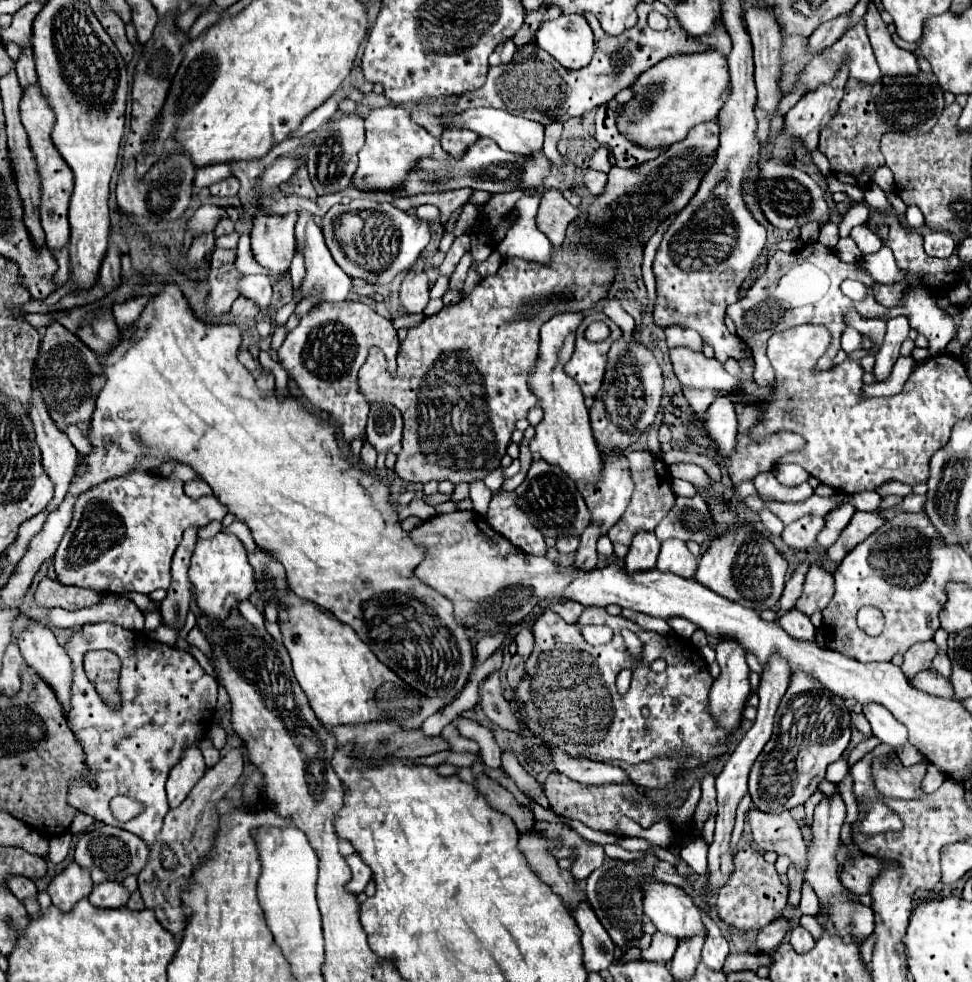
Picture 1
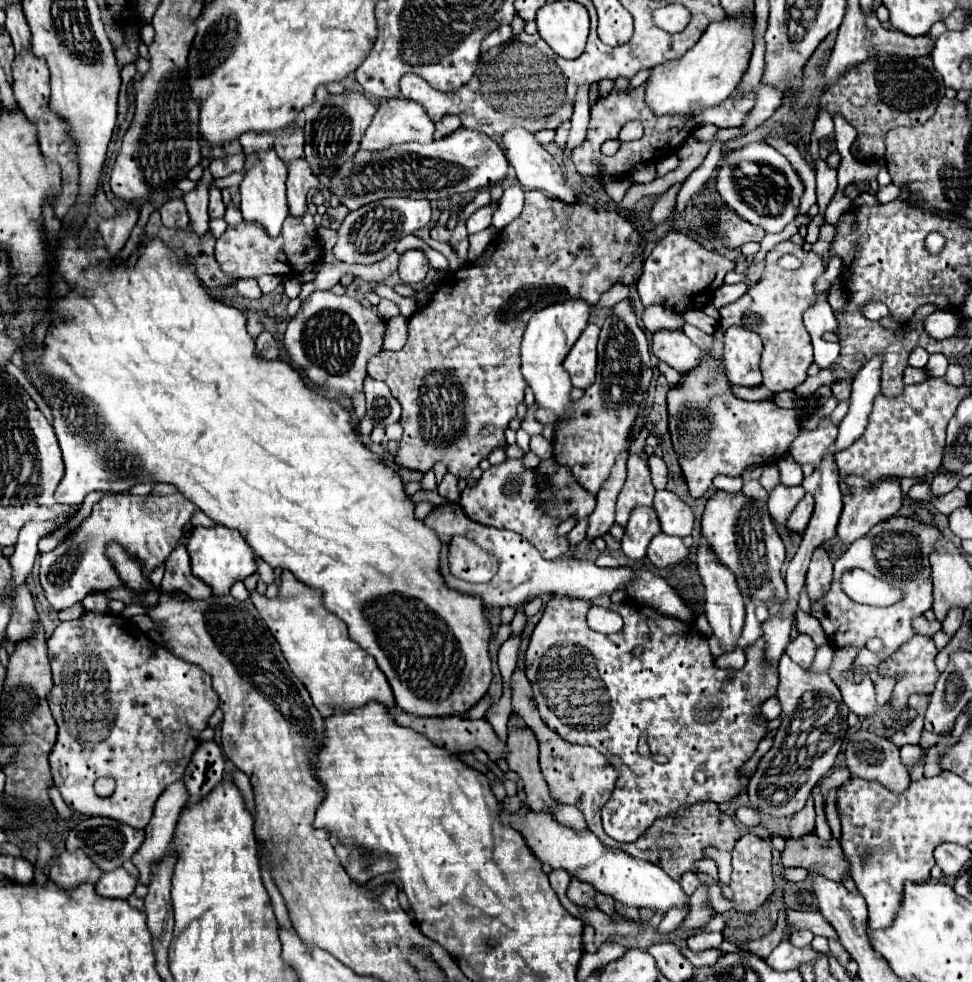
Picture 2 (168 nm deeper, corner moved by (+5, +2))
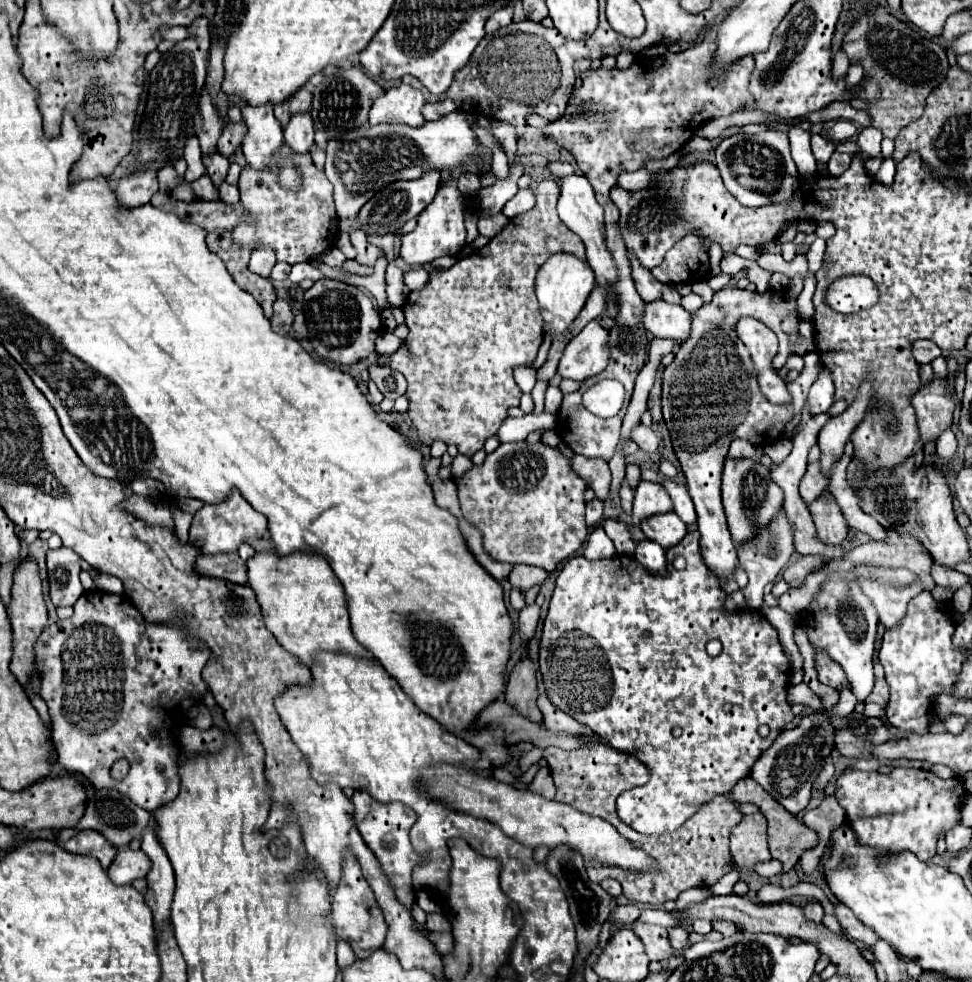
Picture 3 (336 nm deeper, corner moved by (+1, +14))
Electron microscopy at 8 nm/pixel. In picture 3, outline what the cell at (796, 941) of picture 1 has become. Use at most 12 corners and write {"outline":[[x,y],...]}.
{"outline":[[820,903],[804,907],[806,917],[814,923],[822,923],[824,909]]}

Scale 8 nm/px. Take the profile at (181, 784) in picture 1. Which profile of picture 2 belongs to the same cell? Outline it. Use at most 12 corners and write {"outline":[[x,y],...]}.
{"outline":[[182,781],[158,799],[146,839],[132,855],[140,883],[150,885],[188,801]]}

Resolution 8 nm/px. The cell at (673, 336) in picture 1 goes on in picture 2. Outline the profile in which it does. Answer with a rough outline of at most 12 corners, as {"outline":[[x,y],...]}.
{"outline":[[648,305],[642,323],[650,333],[678,329],[684,321],[662,305]]}

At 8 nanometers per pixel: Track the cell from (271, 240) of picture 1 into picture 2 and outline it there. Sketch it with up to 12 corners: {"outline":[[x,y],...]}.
{"outline":[[270,151],[240,183],[242,215],[278,237],[288,215],[286,165]]}

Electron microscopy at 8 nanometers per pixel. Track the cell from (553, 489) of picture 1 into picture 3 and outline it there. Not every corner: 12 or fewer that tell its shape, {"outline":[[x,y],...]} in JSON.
{"outline":[[570,457],[574,473],[604,501],[610,469],[602,459]]}

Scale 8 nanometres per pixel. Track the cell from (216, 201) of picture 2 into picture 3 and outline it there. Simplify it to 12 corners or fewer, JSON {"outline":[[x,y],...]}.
{"outline":[[220,153],[206,159],[206,169],[216,189],[226,179],[230,161]]}

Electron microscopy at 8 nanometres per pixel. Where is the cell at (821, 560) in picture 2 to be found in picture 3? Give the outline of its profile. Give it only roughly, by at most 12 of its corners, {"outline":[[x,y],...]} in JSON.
{"outline":[[818,497],[810,513],[818,537],[840,545],[848,525],[836,501]]}

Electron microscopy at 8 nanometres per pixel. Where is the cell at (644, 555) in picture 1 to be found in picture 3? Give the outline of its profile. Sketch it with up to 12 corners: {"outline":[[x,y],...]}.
{"outline":[[642,481],[636,487],[632,525],[672,511],[662,485]]}

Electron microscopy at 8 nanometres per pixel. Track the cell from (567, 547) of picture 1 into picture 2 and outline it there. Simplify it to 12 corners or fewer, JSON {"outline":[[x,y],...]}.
{"outline":[[588,517],[580,519],[568,533],[570,543],[578,543],[586,537]]}

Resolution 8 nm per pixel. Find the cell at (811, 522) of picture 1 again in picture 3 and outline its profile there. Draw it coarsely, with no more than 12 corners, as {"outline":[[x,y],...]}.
{"outline":[[818,463],[808,465],[800,497],[810,505],[822,495],[828,479]]}

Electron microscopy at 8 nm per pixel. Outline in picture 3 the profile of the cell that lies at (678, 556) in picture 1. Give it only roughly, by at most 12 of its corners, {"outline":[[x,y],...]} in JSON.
{"outline":[[672,511],[642,521],[640,529],[664,549],[678,545],[686,523]]}

